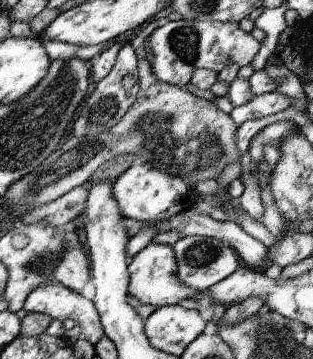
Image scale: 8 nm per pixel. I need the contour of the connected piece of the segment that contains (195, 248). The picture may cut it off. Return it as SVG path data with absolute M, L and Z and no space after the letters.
M186 236L180 238L173 246L180 281L183 285L192 286L197 290L212 287L215 283L226 279L240 266L239 255L225 241L202 236Z

